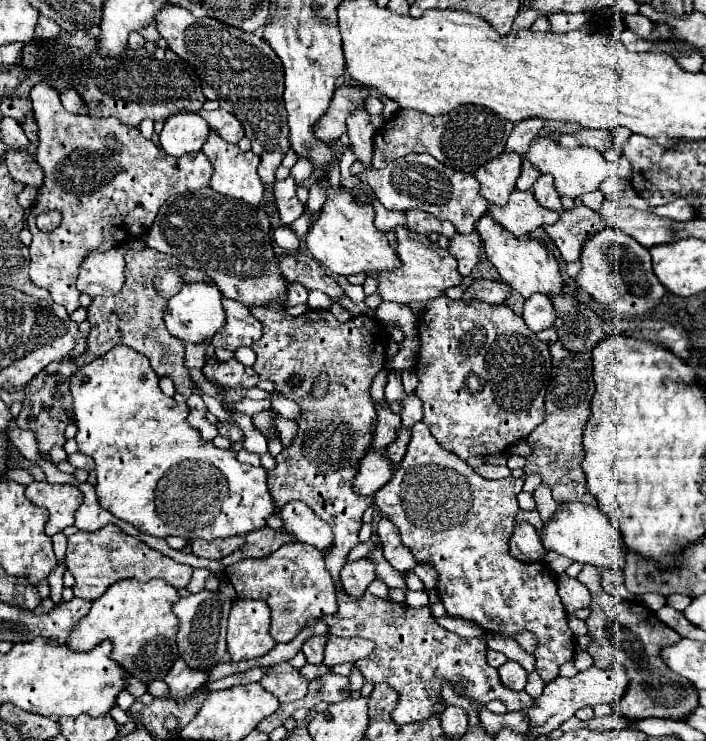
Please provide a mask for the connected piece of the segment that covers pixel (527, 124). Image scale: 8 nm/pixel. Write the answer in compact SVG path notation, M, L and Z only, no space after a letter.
M529 118L525 122L515 124L515 128L513 128L513 132L505 144L505 152L515 152L523 158L531 146L531 142L535 140L539 130L543 128L543 124L545 122L541 122L541 118L533 118L533 120Z

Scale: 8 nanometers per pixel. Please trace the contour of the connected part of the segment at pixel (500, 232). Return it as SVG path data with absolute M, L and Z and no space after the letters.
M485 216L477 222L477 232L483 240L485 254L487 254L489 262L497 268L501 280L507 282L509 286L513 286L513 290L517 290L525 300L535 292L545 294L545 296L561 294L563 280L561 280L557 260L555 260L553 252L547 252L547 248L541 242L529 240L529 238L515 238L505 228L497 226L497 222L493 222L493 218L489 218L489 216Z

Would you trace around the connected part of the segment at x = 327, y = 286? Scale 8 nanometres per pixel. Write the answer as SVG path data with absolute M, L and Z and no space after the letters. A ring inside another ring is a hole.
M295 252L287 256L279 256L279 260L281 260L281 272L285 274L287 282L301 282L303 286L307 286L307 290L321 290L335 302L341 296L345 296L343 288L311 256Z

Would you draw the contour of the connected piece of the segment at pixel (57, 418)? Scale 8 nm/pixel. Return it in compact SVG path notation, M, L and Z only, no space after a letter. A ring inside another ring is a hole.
M61 362L61 372L49 376L45 372L37 374L25 386L23 412L17 416L17 426L25 430L33 430L37 434L41 454L49 454L49 450L59 444L65 444L65 428L73 422L73 396L71 396L71 378L77 372L75 362Z

